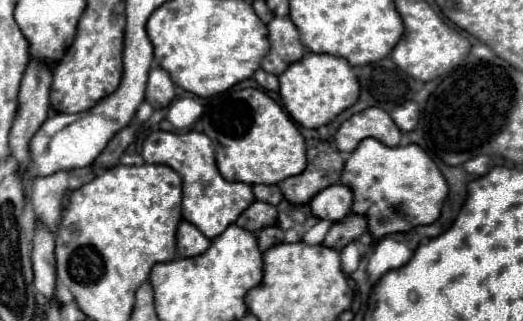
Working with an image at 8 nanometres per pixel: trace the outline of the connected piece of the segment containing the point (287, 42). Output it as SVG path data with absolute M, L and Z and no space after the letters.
M288 16L274 18L268 24L268 40L270 40L270 52L262 60L262 68L270 74L280 76L286 66L302 58L304 46L298 38L298 28Z

